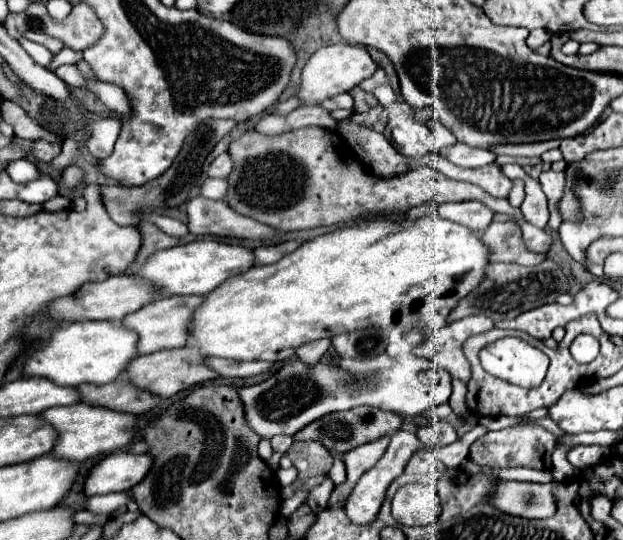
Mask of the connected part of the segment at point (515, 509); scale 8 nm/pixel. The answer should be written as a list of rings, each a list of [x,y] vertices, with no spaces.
[[[500,479],[496,485],[498,487],[492,489],[492,495],[488,495],[488,503],[492,503],[498,511],[504,511],[506,515],[524,519],[548,519],[556,513],[556,499],[552,495],[556,481],[538,485]]]

